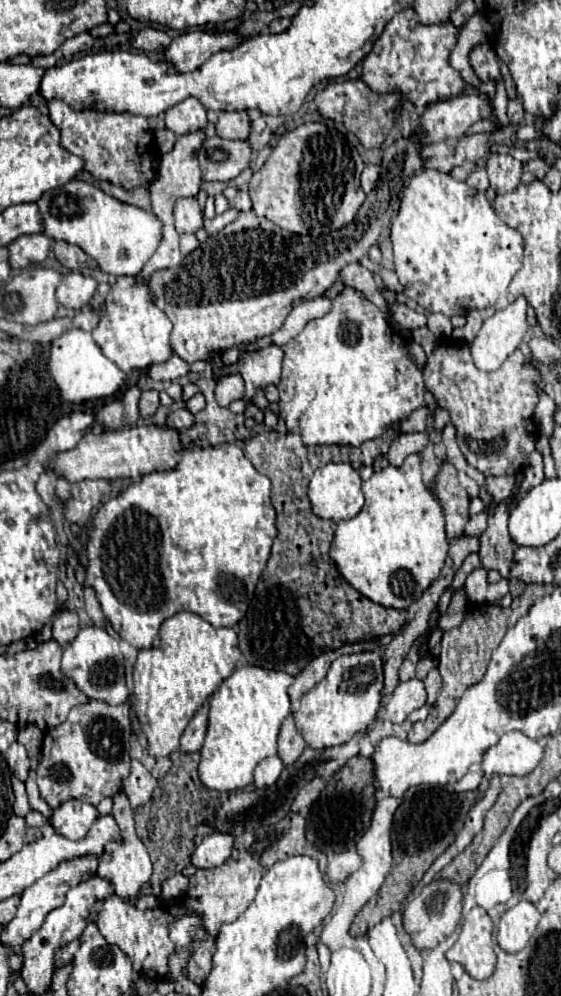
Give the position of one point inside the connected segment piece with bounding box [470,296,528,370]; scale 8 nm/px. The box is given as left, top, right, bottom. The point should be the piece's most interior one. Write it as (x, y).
(500, 335)

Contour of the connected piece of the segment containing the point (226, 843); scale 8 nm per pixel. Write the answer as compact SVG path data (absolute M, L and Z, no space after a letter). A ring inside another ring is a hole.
M210 834L202 840L202 844L192 852L190 860L196 868L216 868L220 866L232 852L234 838L230 834Z

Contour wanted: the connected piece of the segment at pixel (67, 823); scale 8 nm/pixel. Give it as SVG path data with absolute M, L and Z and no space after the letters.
M70 798L52 810L48 822L56 834L62 834L70 840L80 840L86 836L86 832L90 830L96 818L98 818L98 810L92 804Z

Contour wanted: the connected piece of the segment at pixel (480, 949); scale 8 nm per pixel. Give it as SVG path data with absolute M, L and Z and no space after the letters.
M474 906L464 918L462 932L454 946L446 952L446 958L450 962L460 962L466 972L476 980L492 976L496 966L496 954L492 948L492 928L494 924L488 912L480 906Z

